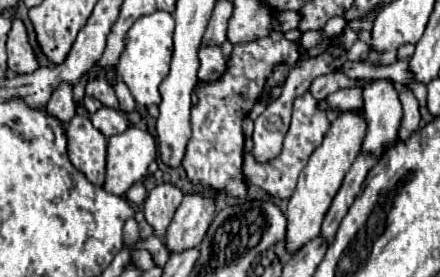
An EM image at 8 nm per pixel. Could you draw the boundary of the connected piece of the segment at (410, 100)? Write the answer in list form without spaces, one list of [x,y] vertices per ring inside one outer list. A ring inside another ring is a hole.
[[[393,83],[396,91],[398,91],[400,101],[402,101],[402,107],[404,107],[404,117],[402,117],[398,139],[396,139],[396,143],[400,143],[400,141],[406,141],[418,129],[418,123],[420,123],[420,105],[418,105],[418,99],[414,97],[411,89],[399,83]]]

